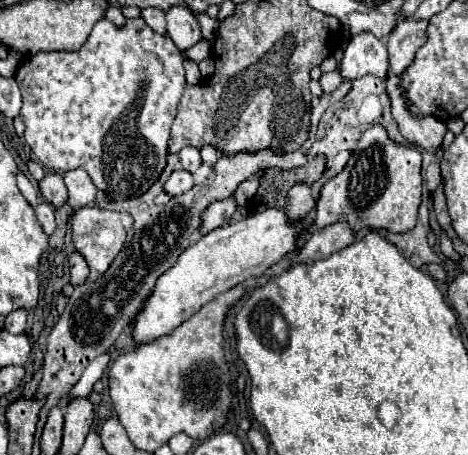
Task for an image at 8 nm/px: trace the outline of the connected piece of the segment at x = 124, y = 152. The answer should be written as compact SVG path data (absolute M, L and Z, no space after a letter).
M102 19L94 25L80 51L40 51L26 55L16 71L16 81L22 91L20 117L26 125L24 139L46 169L66 173L82 167L112 201L144 195L162 175L168 157L170 127L186 87L186 77L180 51L172 39L152 31L144 19L128 19L124 27Z

